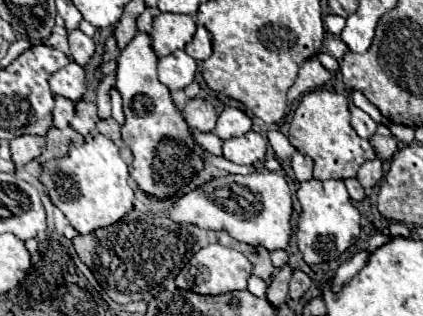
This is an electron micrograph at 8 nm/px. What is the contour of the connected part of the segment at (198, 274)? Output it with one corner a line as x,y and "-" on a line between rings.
208,245
200,249
186,263
186,269
182,269
182,273
178,273
176,287
198,295
222,295
222,293
246,289
246,281
250,275
252,275
252,265
240,251
228,249
224,245

